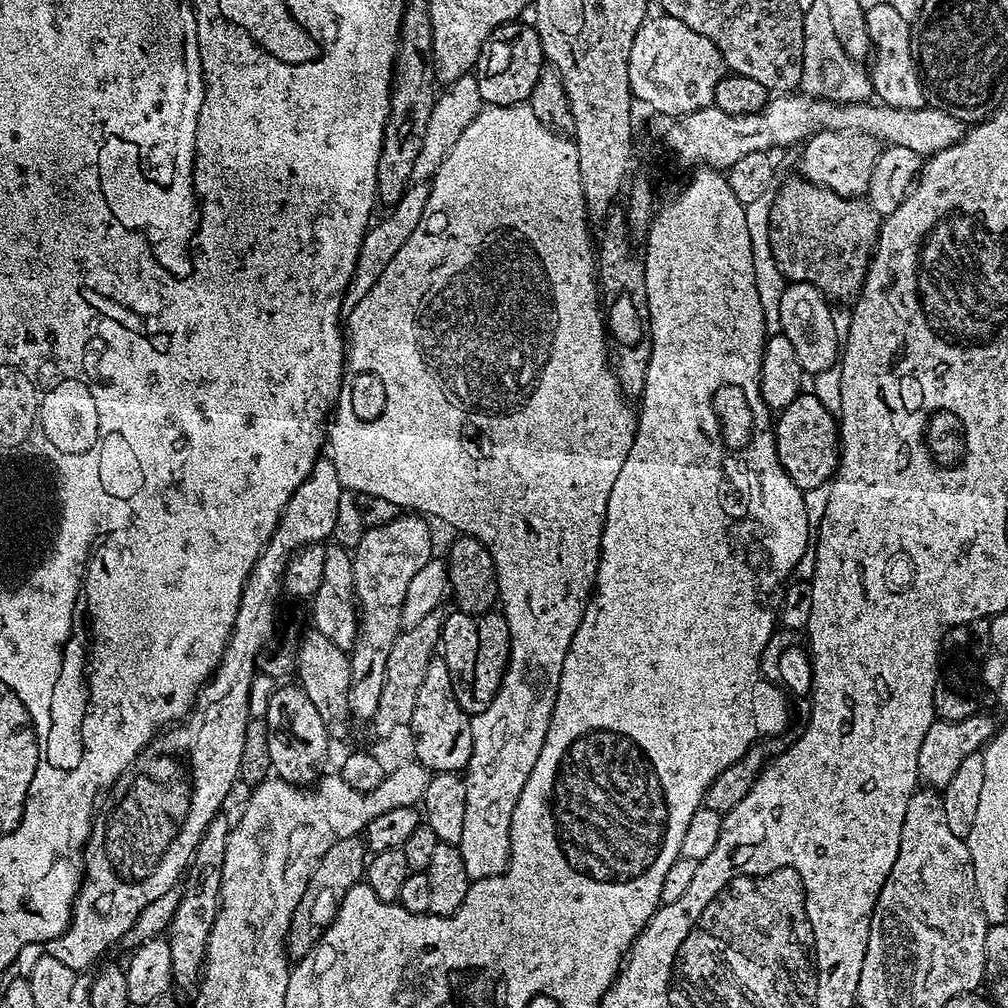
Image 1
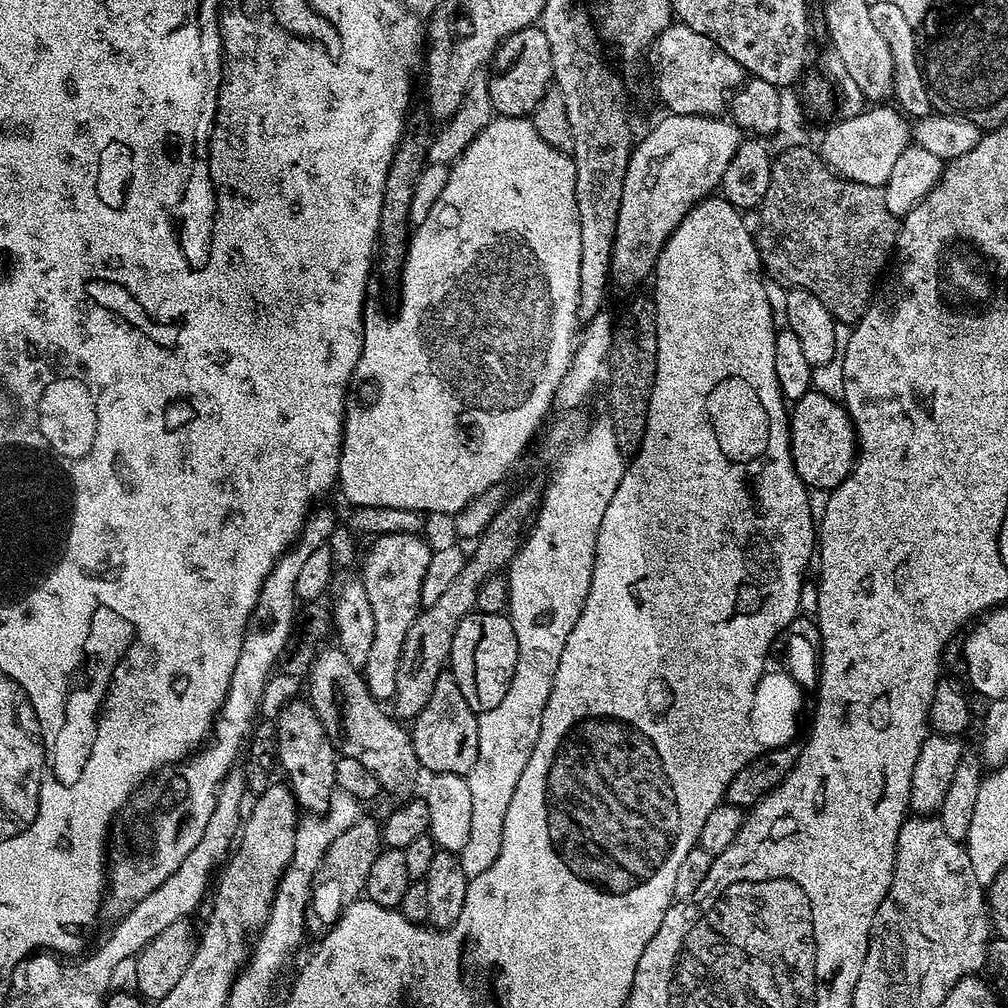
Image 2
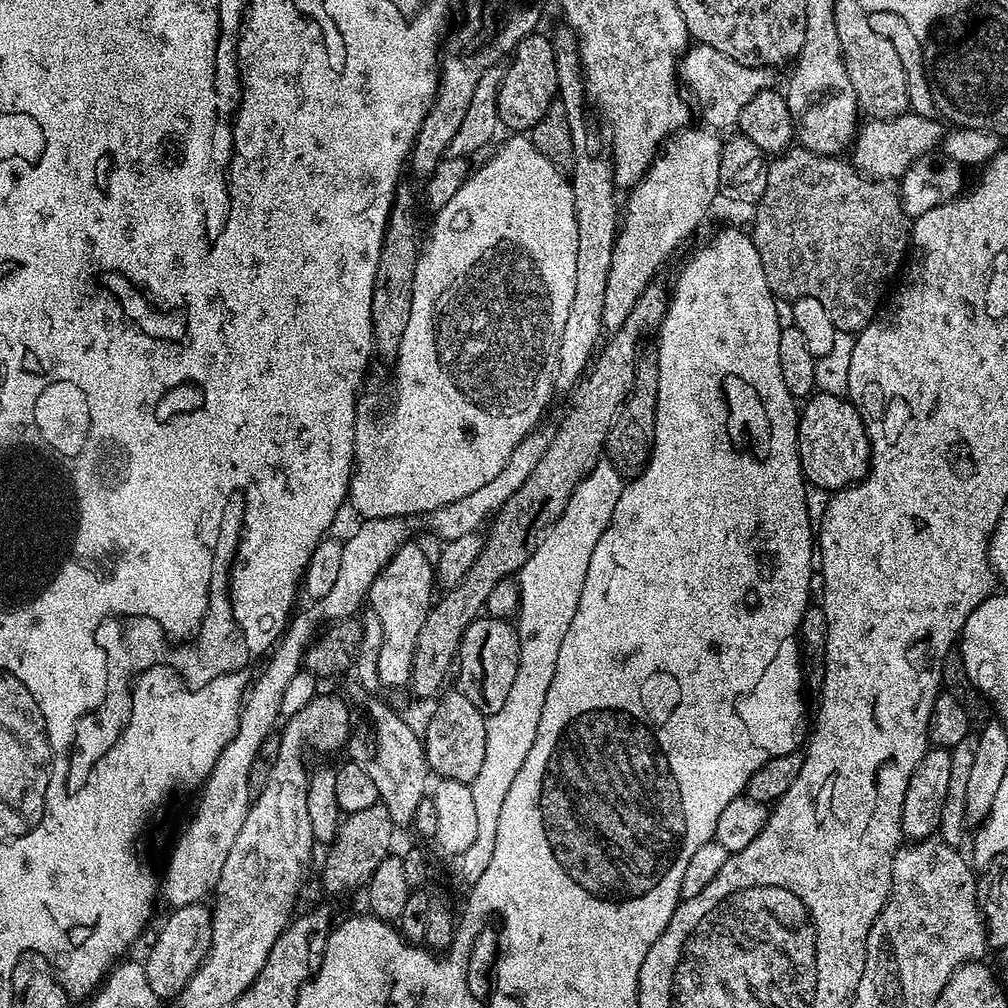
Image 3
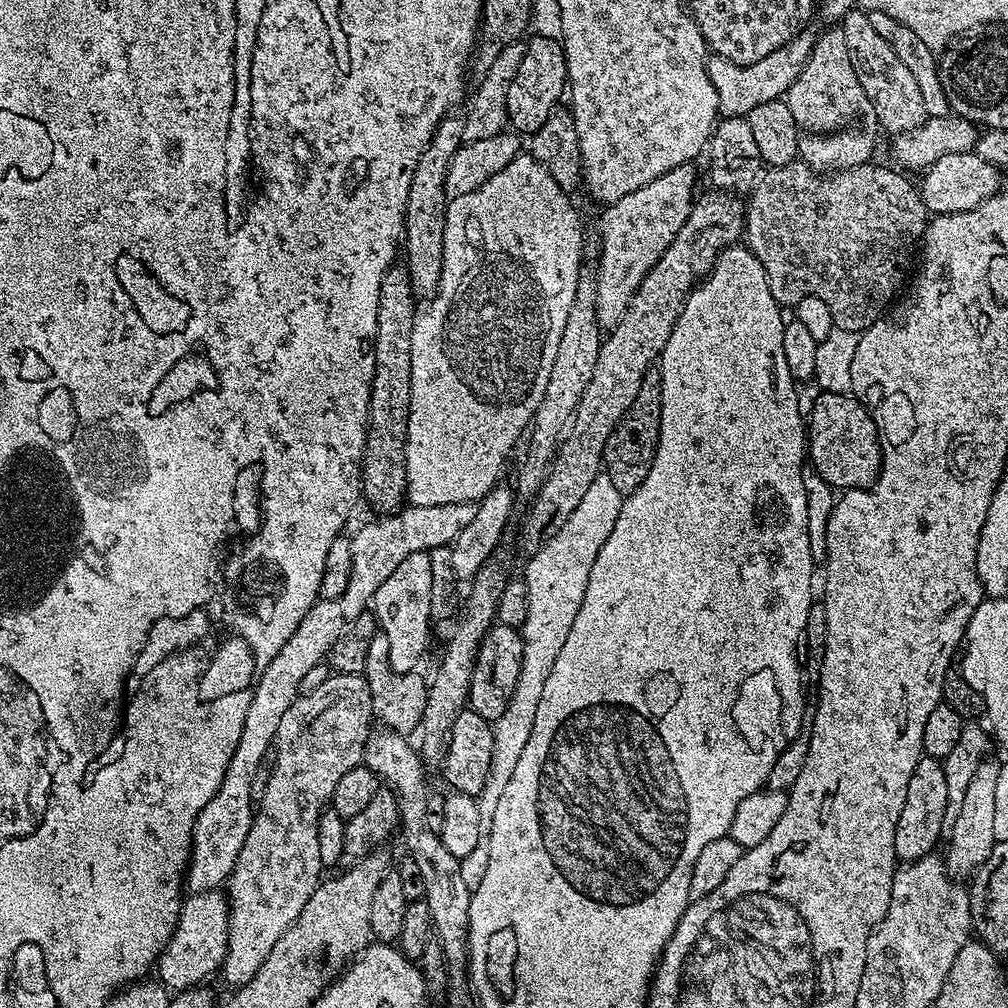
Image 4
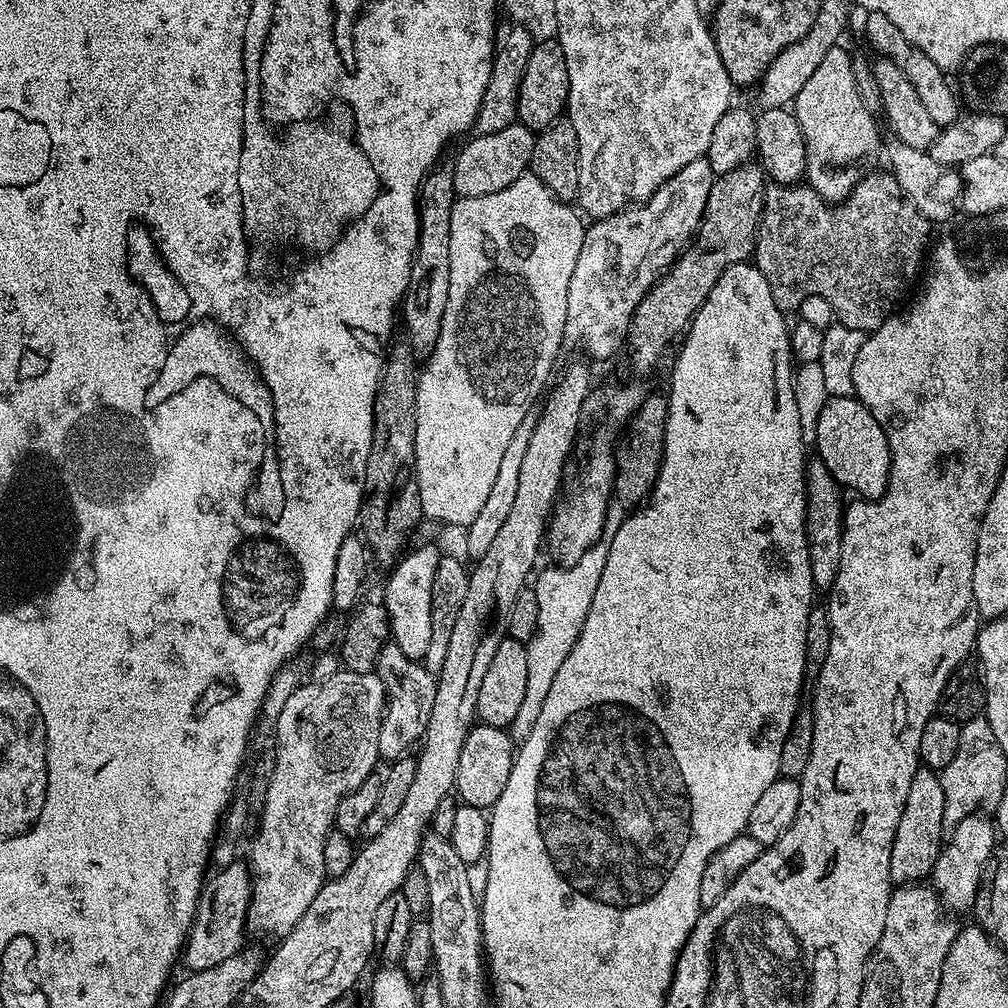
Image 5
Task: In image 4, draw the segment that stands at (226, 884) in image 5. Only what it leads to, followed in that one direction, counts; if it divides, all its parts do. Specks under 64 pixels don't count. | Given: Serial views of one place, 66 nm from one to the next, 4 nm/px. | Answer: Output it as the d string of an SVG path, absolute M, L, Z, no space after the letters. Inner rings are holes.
M223 891L193 892L181 903L180 917L174 926L174 934L169 938L167 946L160 953L158 972L160 968L159 983L173 993L185 992L205 983L207 976L221 971L224 959L228 953L228 910L229 902Z

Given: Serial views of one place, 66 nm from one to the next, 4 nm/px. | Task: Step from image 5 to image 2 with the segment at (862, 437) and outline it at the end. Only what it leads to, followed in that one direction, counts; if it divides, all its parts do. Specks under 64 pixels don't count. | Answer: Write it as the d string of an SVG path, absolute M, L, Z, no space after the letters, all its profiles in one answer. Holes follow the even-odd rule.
M815 390L802 394L802 398L791 405L788 433L794 470L809 489L831 490L848 479L856 464L858 445L856 428L841 401L831 400Z

